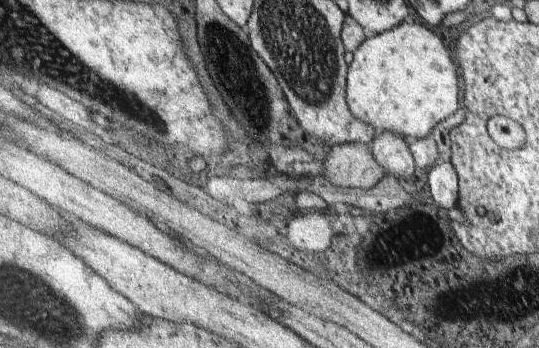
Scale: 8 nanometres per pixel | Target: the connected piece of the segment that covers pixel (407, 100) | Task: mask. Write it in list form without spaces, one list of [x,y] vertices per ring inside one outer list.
[[[407,20],[381,34],[370,35],[353,53],[347,75],[348,105],[356,119],[372,125],[377,137],[384,131],[394,131],[406,140],[424,139],[434,131],[438,123],[454,115],[462,106],[460,89],[459,64],[452,55],[448,44],[442,43],[437,29],[426,23],[415,23]]]

